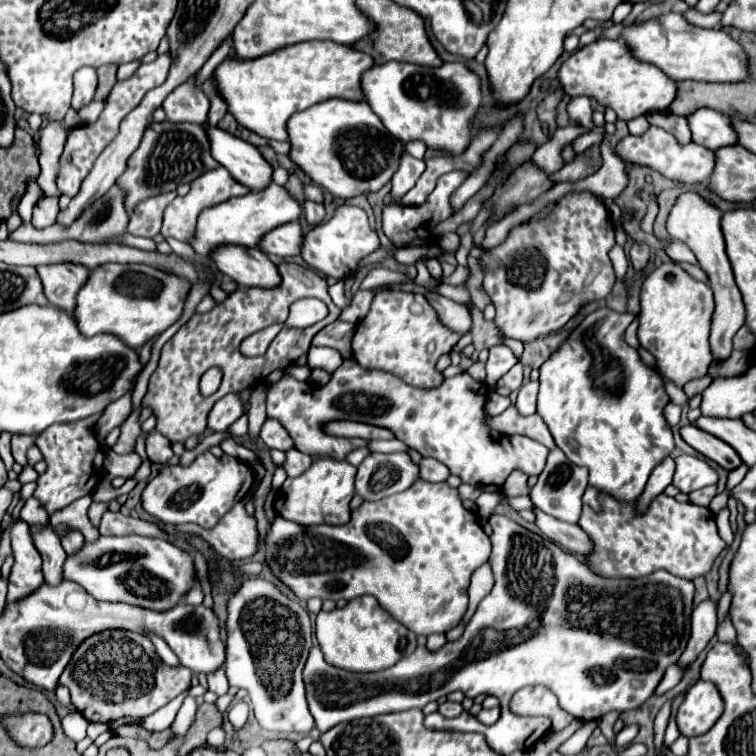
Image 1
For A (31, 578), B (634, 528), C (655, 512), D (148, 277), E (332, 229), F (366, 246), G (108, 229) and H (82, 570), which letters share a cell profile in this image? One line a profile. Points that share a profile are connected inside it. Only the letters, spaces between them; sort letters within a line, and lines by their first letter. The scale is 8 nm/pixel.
A
B C
D
E F
G
H

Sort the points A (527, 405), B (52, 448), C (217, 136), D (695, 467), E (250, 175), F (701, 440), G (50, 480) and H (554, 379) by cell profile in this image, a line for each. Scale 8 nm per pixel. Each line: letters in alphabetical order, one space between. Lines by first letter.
A
B G
C E
D
F
H

